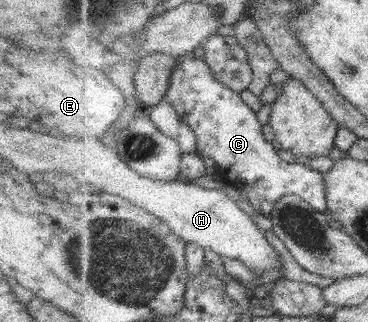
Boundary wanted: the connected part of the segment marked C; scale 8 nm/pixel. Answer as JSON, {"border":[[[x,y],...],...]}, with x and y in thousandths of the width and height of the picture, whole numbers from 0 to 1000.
{"border":[[[489,174],[481,196],[448,307],[476,329],[484,354],[533,413],[533,475],[549,491],[576,491],[584,512],[620,534],[622,556],[652,571],[693,658],[734,671],[750,624],[780,602],[802,602],[889,665],[880,543],[826,503],[780,506],[766,497],[755,466],[726,438],[690,342],[652,304],[649,286],[587,242],[552,174]]]}

